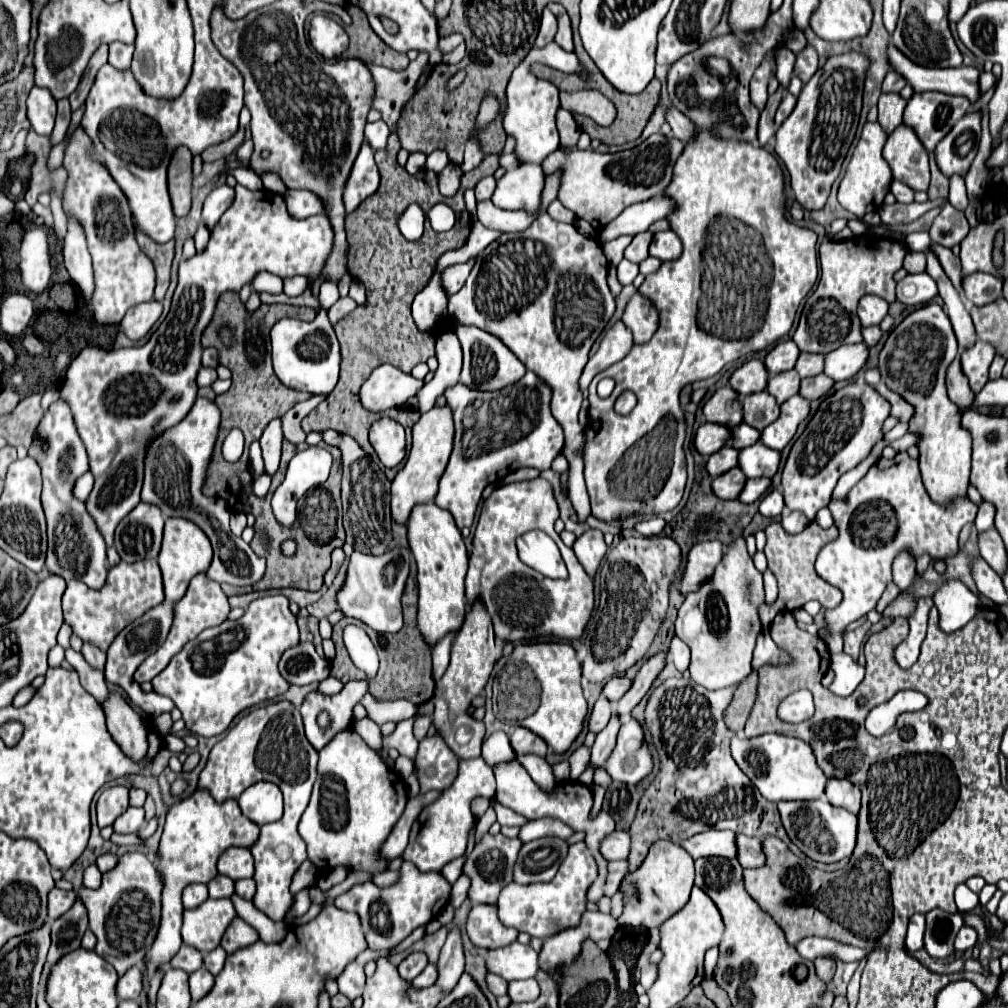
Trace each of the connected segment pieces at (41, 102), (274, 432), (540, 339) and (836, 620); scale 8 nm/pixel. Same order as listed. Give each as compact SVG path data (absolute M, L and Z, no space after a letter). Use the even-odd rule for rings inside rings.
M35 86L29 92L27 112L29 112L29 122L37 134L49 136L53 132L57 104L55 104L55 98L51 96L51 92L47 88Z
M275 418L267 424L263 436L259 439L261 450L263 450L263 460L265 460L265 472L275 474L279 468L279 458L281 458L281 444L283 444L283 430L281 430L281 420Z
M547 212L537 216L527 230L503 234L497 242L489 244L485 252L477 258L471 278L467 278L465 286L449 298L449 316L455 318L457 324L471 324L489 334L495 334L525 364L527 370L537 372L537 376L553 388L551 410L565 430L563 454L567 456L567 462L571 466L569 498L581 522L591 514L591 510L583 480L583 462L579 458L581 446L584 444L585 427L577 422L577 414L583 402L577 378L581 376L581 370L587 364L593 342L607 326L613 312L615 298L607 286L607 258L601 250L601 244L593 238L577 234L573 224L553 220Z
M899 452L891 460L879 458L879 462L873 464L869 472L849 490L847 498L841 502L831 502L829 510L839 536L819 552L815 570L823 580L843 592L843 602L833 610L825 610L825 618L829 622L827 628L831 632L825 642L833 654L843 650L841 634L845 632L845 626L873 610L887 584L893 581L891 565L902 547L913 547L913 550L905 550L913 558L923 554L941 560L955 556L959 552L957 538L961 528L967 522L973 522L977 514L977 506L969 498L959 502L959 510L933 504L923 488L919 462L907 452ZM897 524L913 526L897 530Z

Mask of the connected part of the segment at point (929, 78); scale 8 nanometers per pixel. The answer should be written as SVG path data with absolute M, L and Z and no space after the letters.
M889 46L887 56L893 70L903 74L907 84L911 84L915 92L935 90L943 94L965 96L971 104L975 104L981 98L979 70L973 66L959 66L959 68L917 66L909 58L905 58L895 46Z

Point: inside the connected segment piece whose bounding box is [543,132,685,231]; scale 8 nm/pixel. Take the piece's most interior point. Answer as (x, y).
(598, 187)

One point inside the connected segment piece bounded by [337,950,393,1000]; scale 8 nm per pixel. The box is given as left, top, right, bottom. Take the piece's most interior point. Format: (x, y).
(351, 983)

